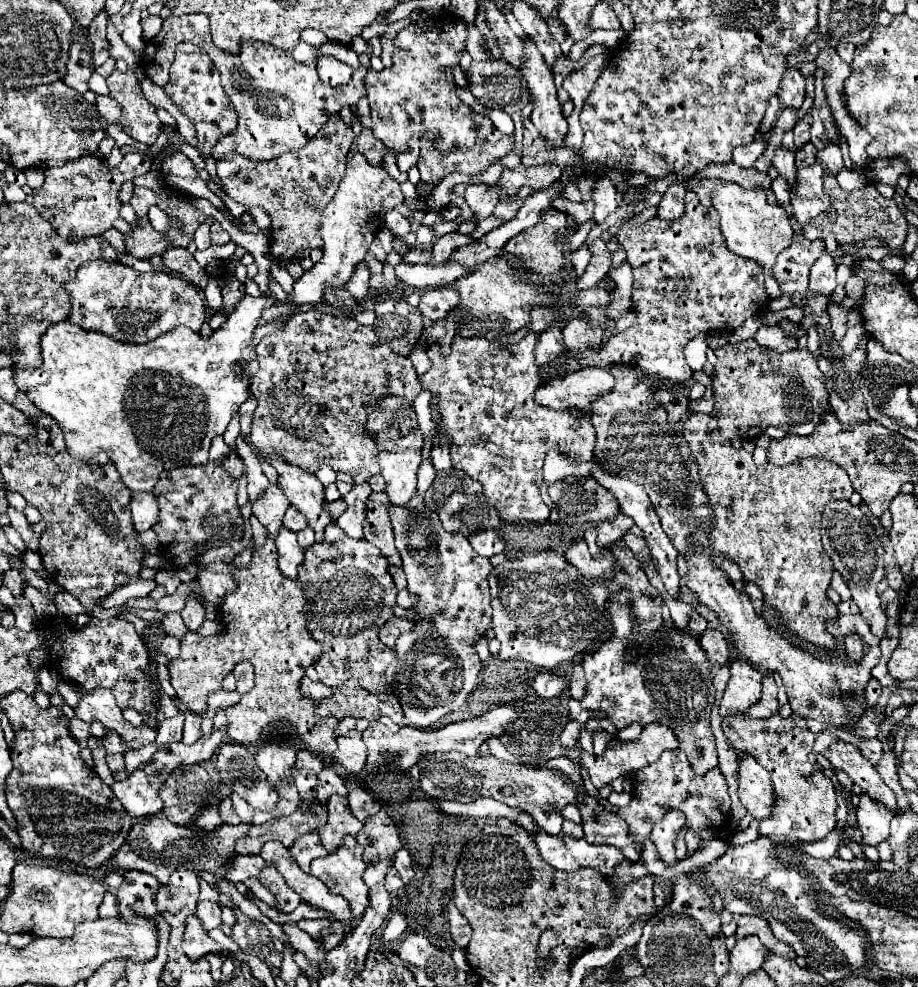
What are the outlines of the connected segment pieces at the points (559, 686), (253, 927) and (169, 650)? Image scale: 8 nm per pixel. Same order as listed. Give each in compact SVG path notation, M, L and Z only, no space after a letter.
M539 672L537 678L533 678L533 690L539 698L555 698L561 696L565 686L569 684L569 678L557 676L553 672Z
M235 908L235 924L233 924L233 940L243 952L259 956L269 968L279 968L283 962L281 952L273 948L271 934L265 924L247 918L239 908Z
M163 636L161 652L163 652L169 660L175 660L175 656L179 656L179 640L173 638L173 636Z

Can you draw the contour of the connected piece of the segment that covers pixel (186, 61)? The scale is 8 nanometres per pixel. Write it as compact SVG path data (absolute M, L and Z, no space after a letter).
M191 42L179 44L175 52L175 60L171 64L171 78L165 84L165 94L193 122L197 132L197 150L203 156L211 156L219 138L235 132L235 124L237 124L235 110L231 108L231 102L223 92L219 72L215 70L211 58L207 56L207 52L203 52L203 48Z

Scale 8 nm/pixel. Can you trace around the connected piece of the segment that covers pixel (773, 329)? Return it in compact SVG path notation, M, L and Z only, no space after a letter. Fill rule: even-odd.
M763 325L757 331L754 339L760 346L771 348L771 350L780 353L793 350L797 347L797 339L788 337L778 325ZM781 334L783 334L783 338L781 338Z

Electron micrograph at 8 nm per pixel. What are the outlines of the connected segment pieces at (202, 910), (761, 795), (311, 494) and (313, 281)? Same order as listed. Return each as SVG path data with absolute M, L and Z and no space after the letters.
M199 902L197 904L197 916L199 916L205 930L221 926L221 908L215 902L213 904L211 902Z
M737 756L739 758L739 798L747 812L763 820L771 814L775 804L773 786L769 772L753 758L753 756Z
M279 454L273 458L265 456L265 462L277 470L279 490L287 496L291 506L295 506L307 518L307 524L315 530L317 542L321 542L325 528L333 522L329 510L325 508L327 502L323 496L323 484L315 478L315 474L287 464Z
M353 154L347 162L347 174L341 180L335 198L331 200L331 204L327 204L321 216L321 238L325 242L323 260L295 282L295 292L293 296L289 296L289 305L319 304L325 286L343 286L351 278L353 268L363 262L369 244L381 228L381 220L385 220L387 210L393 210L397 204L403 202L405 196L397 180L393 180L383 168L369 166L363 154Z

